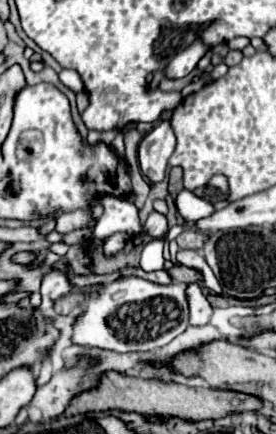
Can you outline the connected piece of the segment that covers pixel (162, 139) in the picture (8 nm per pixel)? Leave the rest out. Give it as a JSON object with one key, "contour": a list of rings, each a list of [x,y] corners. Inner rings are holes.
{"contour":[[[161,121],[151,133],[147,133],[139,145],[139,165],[143,175],[151,181],[163,181],[167,173],[167,161],[175,151],[175,133],[169,121]]]}

